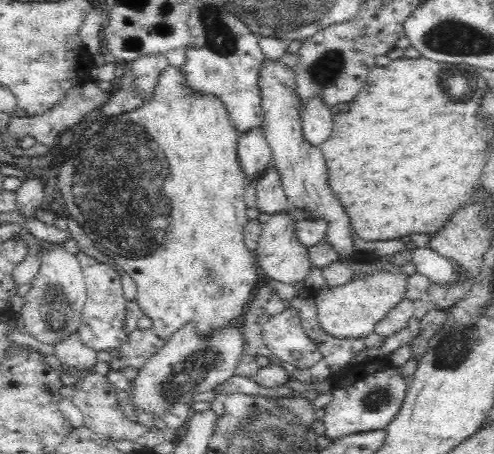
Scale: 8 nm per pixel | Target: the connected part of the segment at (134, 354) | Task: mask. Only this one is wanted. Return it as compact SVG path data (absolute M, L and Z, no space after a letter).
M135 329L130 335L129 343L117 351L120 358L118 360L112 358L109 368L123 372L123 368L127 365L143 367L145 362L163 347L164 343L152 329Z

